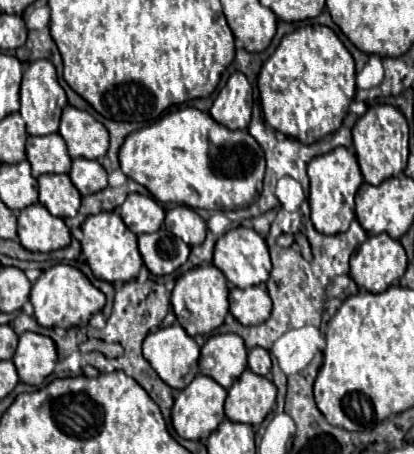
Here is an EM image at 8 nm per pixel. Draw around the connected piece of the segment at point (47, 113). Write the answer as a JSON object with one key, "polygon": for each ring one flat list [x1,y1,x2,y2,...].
{"polygon":[[36,60,26,64,20,84,20,116,26,122,26,130,32,136,46,136,58,132,62,108,66,106,66,94,56,78,56,68,48,60]]}

